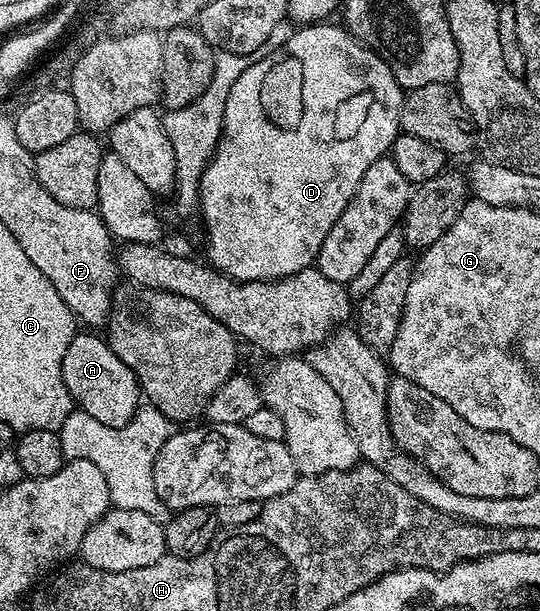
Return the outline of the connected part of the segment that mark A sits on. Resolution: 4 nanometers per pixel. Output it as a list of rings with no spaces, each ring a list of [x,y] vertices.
[[[75,332],[72,343],[68,343],[68,351],[64,351],[64,387],[68,387],[70,398],[81,412],[92,415],[92,419],[104,423],[104,427],[124,427],[140,408],[138,380],[101,336],[93,337],[90,333],[93,332]]]

